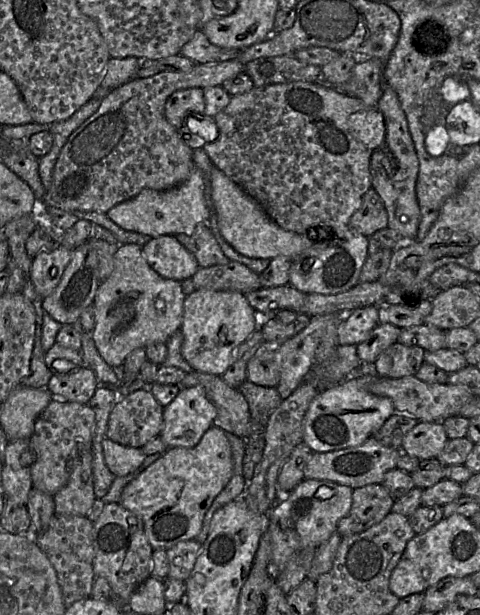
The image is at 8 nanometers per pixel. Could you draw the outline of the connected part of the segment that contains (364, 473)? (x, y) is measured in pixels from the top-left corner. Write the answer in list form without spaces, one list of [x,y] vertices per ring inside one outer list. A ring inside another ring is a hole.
[[[373,437],[358,446],[329,452],[313,452],[304,468],[304,478],[330,480],[353,490],[371,484],[381,484],[385,474],[396,468],[401,452],[401,449],[389,448],[380,444]]]

